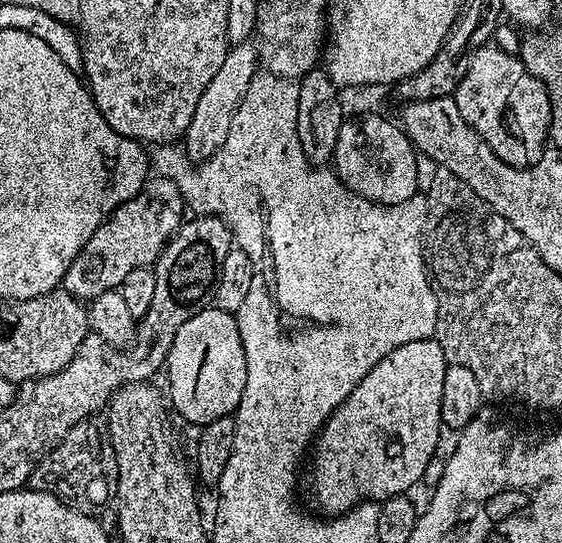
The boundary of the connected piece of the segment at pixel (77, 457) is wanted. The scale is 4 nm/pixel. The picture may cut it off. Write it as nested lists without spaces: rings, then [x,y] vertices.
[[[98,416],[77,423],[61,439],[53,451],[49,451],[35,465],[29,482],[30,488],[42,493],[54,493],[56,497],[69,499],[80,511],[95,511],[98,505],[112,500],[113,490],[119,480],[117,459],[112,448],[107,448],[107,422]]]

